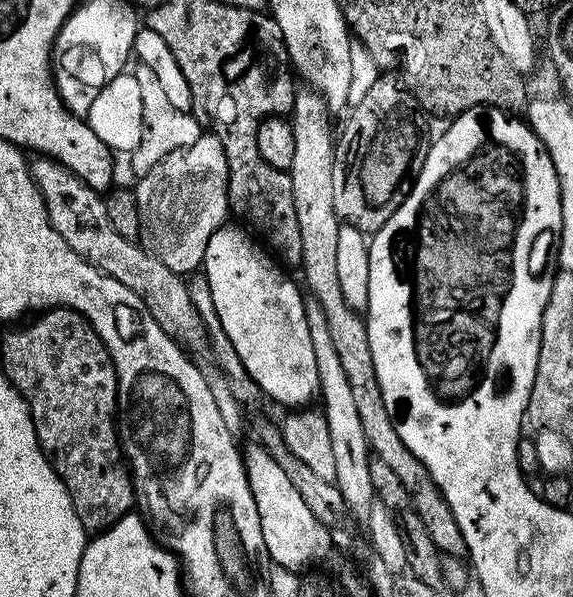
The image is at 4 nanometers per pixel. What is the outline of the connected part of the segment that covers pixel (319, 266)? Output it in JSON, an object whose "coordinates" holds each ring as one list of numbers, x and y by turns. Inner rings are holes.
{"coordinates":[[311,88,301,89,297,93,290,121,292,131,294,132,294,164,290,164,288,174,293,181,294,209,297,213,298,227,302,236,302,271,304,270,303,285,308,285,307,293,322,304,322,312,326,312,326,325,330,328,330,336,334,343,334,349,338,352,338,360,342,368,346,371,346,381,350,383,350,389,354,395,354,404,358,407,358,417,362,419,362,432,366,432,368,445,371,453,390,464,394,472,398,475,398,480,402,480,402,485,406,487,406,492,410,492,410,500,414,500,414,508,418,516,422,516,422,524,426,524,426,532,430,532,430,540,440,549,441,555,452,554,455,557,463,559,468,553,462,528,458,528,458,520,454,520,454,512,450,512,450,504,446,504,446,496,434,484,426,464,402,444,398,437,398,432,394,432,394,424,390,420,390,412,386,412,386,404,382,400,382,388,376,379,374,372,374,356,370,352,368,343,368,327,365,319,359,313,346,304,346,296,342,296,342,288,338,285,338,232,342,228,340,218,334,212,334,126,328,119,330,107,321,94,317,94]]}

